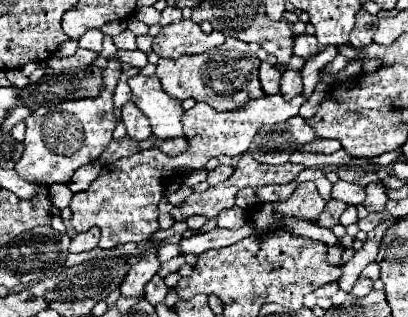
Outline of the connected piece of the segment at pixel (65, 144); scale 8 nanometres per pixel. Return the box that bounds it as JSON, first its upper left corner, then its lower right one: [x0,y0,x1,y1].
[16,49,148,183]

